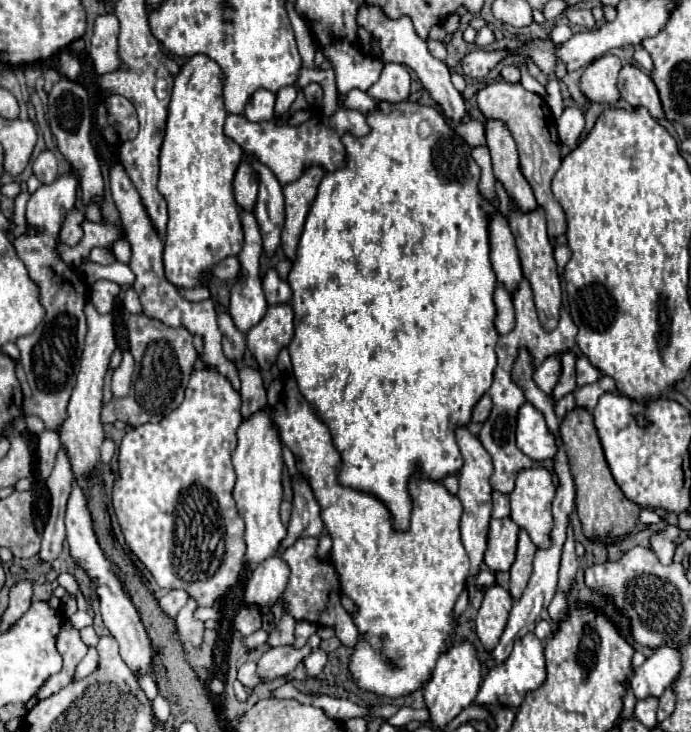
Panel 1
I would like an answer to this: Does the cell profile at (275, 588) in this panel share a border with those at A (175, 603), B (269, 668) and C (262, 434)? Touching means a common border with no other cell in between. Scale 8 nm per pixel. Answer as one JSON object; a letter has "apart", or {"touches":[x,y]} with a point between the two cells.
{"A":"apart","B":"apart","C":{"touches":[262,561]}}

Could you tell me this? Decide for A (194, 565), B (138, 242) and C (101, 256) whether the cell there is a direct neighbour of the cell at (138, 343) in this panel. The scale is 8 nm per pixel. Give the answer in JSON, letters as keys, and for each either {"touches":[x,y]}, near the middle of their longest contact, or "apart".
{"A":{"touches":[169,412]},"B":{"touches":[168,324]},"C":"apart"}

